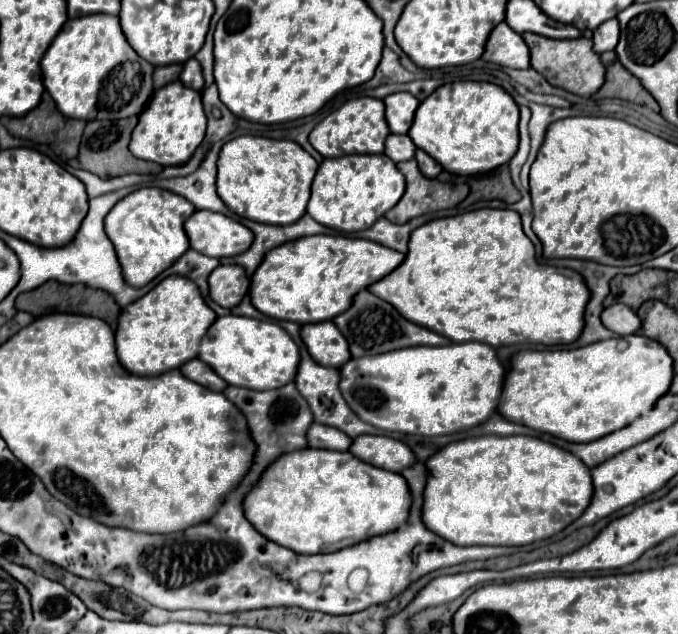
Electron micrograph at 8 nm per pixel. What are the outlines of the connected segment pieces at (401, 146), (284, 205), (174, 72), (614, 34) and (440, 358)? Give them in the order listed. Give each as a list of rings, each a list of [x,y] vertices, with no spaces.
[[[390,134],[386,138],[386,156],[392,160],[392,162],[406,162],[406,160],[412,160],[414,158],[414,152],[416,152],[416,146],[414,142],[410,140],[410,136],[398,136],[398,134]]]
[[[238,136],[228,140],[218,158],[218,196],[240,218],[262,224],[286,226],[306,214],[310,184],[318,162],[292,140],[272,140],[262,136]]]
[[[170,64],[170,66],[160,66],[154,70],[154,90],[170,84],[170,82],[176,82],[178,76],[182,72],[182,64]]]
[[[616,18],[600,24],[594,30],[594,38],[592,38],[594,40],[594,52],[602,54],[602,52],[608,52],[608,50],[614,50],[616,44],[618,44],[618,34],[620,34],[620,26],[618,26]]]
[[[462,342],[428,348],[400,348],[396,352],[364,356],[360,360],[352,358],[340,368],[340,374],[342,396],[348,402],[348,406],[360,416],[360,420],[386,432],[416,436],[448,436],[480,426],[492,414],[498,412],[498,406],[502,402],[506,370],[492,346],[484,342]]]

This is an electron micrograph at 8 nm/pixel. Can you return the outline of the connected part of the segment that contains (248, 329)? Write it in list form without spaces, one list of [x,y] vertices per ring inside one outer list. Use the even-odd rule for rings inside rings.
[[[222,316],[218,318],[200,342],[198,358],[214,368],[214,372],[228,384],[242,388],[280,388],[296,378],[300,364],[300,348],[290,334],[276,322],[260,322],[246,316]]]

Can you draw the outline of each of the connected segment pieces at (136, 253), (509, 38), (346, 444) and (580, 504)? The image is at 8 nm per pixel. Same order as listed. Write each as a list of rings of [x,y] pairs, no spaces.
[[[140,188],[112,208],[104,220],[106,234],[116,248],[124,280],[130,286],[146,286],[190,248],[184,222],[194,212],[196,208],[186,198],[162,188]]]
[[[500,22],[490,32],[482,60],[494,62],[506,68],[530,68],[528,46],[524,44],[522,36],[514,32],[506,22]]]
[[[312,424],[308,430],[308,446],[322,448],[322,450],[348,452],[352,446],[352,438],[344,436],[344,432],[336,428],[328,428],[324,424]]]
[[[478,436],[458,440],[438,450],[426,466],[430,476],[424,490],[422,520],[432,532],[460,546],[524,546],[552,538],[578,520],[594,496],[588,468],[568,450],[534,436]]]

